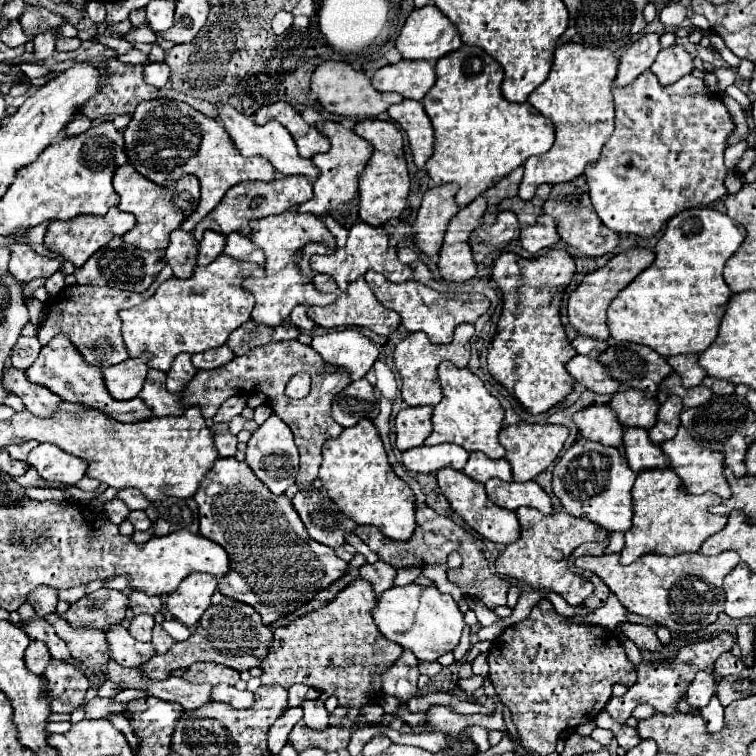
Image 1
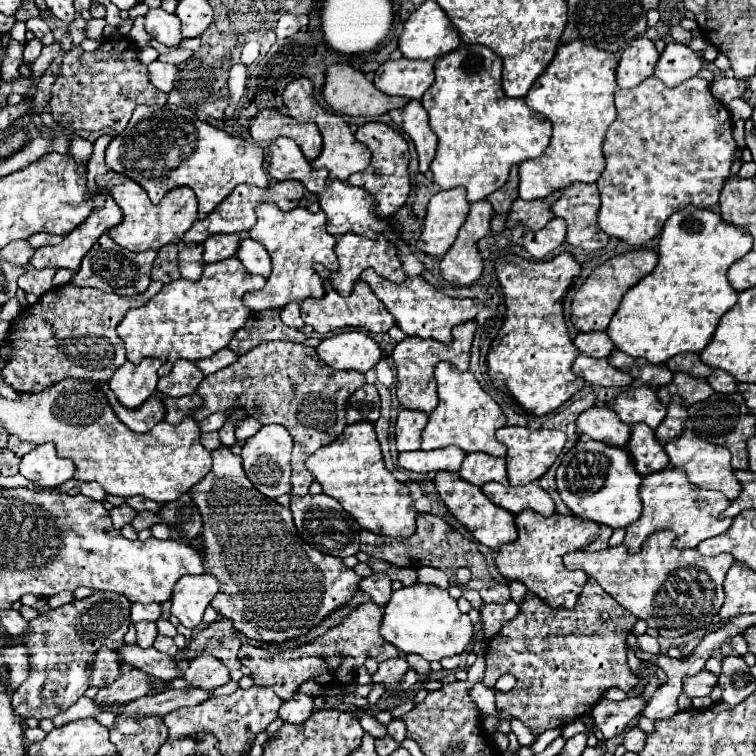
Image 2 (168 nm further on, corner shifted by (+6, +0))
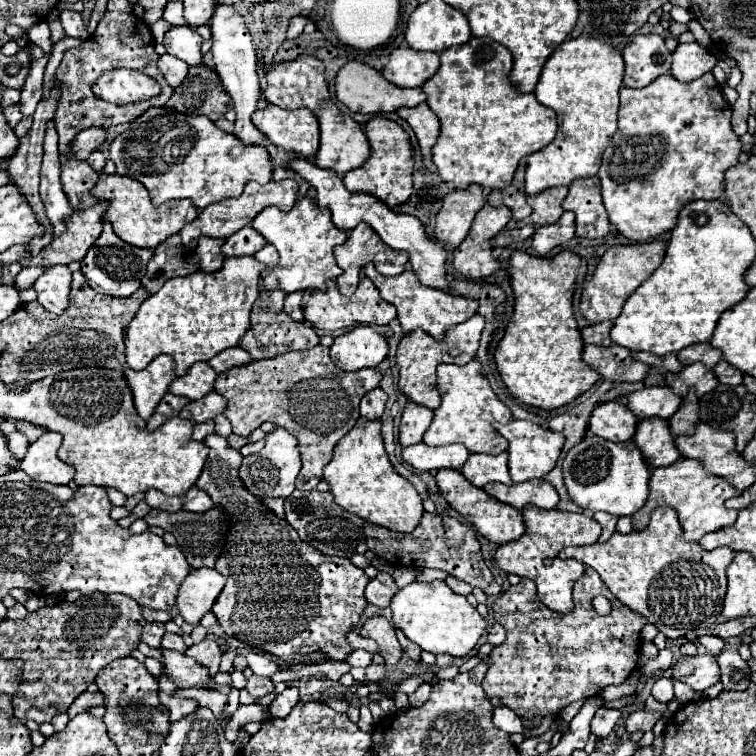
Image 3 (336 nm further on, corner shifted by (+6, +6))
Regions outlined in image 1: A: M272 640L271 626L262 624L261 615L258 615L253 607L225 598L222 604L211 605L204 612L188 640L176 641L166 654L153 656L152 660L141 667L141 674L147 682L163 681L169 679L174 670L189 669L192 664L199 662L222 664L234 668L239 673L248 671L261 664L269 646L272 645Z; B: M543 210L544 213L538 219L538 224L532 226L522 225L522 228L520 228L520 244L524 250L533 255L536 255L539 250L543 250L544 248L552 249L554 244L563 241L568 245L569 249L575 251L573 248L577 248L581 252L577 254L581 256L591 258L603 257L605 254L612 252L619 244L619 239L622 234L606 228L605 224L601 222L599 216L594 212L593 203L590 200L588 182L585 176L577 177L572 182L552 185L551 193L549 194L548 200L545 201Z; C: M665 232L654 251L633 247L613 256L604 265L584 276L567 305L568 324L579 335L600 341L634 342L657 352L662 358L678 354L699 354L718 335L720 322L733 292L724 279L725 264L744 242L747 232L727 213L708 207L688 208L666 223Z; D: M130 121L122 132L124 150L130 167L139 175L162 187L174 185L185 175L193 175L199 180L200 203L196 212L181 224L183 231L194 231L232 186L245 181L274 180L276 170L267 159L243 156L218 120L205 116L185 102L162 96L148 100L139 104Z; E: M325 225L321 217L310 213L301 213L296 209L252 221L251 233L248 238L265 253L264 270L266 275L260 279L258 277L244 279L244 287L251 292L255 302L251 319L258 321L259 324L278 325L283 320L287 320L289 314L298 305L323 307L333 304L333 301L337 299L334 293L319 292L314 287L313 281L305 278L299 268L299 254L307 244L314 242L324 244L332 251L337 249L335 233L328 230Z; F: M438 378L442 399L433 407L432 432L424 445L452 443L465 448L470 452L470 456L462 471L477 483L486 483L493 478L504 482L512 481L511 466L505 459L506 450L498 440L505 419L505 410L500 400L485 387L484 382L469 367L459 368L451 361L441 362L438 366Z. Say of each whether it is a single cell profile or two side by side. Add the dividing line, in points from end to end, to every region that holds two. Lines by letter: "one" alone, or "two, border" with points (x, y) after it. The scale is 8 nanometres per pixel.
A: one
B: two, border (543, 213), (546, 213), (555, 222), (556, 230), (561, 240)
C: two, border (654, 250), (655, 257), (652, 262), (610, 302), (606, 309), (606, 324), (610, 339)
D: one
E: one
F: two, border (470, 453), (480, 450), (494, 459), (504, 457)

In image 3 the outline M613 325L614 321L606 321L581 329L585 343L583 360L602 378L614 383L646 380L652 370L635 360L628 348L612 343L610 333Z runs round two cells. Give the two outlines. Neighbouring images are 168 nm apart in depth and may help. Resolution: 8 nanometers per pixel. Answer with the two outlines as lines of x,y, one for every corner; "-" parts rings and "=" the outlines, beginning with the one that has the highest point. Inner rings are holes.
606,321
586,326
581,329
583,342
585,345
612,346
610,333
613,325
614,321
=
612,343
612,346
585,345
583,360
602,378
614,383
639,382
651,373
649,366
635,360
628,348

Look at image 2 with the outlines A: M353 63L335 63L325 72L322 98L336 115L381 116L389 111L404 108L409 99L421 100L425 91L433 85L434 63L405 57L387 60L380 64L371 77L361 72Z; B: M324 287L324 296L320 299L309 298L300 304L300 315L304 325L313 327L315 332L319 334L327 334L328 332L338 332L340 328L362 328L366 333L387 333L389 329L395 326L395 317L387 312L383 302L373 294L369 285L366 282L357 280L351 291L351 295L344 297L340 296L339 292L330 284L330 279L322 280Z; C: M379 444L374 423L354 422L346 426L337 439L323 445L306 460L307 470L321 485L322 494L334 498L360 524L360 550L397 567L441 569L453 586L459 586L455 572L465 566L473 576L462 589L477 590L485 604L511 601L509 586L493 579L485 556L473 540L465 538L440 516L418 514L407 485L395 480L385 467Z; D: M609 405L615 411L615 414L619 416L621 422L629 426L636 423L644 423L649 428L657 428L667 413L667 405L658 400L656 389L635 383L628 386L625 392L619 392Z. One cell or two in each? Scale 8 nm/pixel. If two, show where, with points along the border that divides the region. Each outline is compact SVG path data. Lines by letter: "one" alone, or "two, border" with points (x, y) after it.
A: two, border (371, 77), (372, 83), (381, 91), (400, 95), (408, 99)
B: one
C: two, border (418, 514), (415, 518), (414, 531), (406, 537), (389, 537), (369, 529), (361, 529)
D: one

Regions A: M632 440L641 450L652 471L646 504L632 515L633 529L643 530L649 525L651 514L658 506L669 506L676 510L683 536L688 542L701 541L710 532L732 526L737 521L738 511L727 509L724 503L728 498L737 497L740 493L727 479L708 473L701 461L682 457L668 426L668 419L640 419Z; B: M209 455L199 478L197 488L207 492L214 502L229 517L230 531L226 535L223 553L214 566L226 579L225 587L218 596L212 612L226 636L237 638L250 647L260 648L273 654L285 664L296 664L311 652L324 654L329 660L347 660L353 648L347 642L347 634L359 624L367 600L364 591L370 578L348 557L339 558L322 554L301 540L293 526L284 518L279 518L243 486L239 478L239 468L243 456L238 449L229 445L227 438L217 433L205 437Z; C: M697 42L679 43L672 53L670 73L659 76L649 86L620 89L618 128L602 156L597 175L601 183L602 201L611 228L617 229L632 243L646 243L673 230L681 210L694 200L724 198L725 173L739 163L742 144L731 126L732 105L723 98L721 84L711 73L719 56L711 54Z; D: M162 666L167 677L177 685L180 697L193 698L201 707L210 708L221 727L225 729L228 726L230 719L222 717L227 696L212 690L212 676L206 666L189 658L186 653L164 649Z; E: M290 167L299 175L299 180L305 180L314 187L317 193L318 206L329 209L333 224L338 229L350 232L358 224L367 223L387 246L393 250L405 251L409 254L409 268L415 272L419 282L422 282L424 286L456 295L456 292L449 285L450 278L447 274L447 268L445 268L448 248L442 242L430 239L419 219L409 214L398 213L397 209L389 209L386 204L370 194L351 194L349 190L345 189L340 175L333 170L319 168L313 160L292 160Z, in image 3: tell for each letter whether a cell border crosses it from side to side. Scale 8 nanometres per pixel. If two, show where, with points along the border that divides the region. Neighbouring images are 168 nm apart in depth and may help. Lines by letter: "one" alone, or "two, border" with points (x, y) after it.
A: two, border (681, 457), (670, 464), (655, 467), (651, 470)
B: one
C: two, border (669, 73), (676, 79), (685, 82), (691, 81), (704, 73), (710, 73)
D: two, border (179, 690), (181, 688), (206, 688), (211, 690)
E: one

